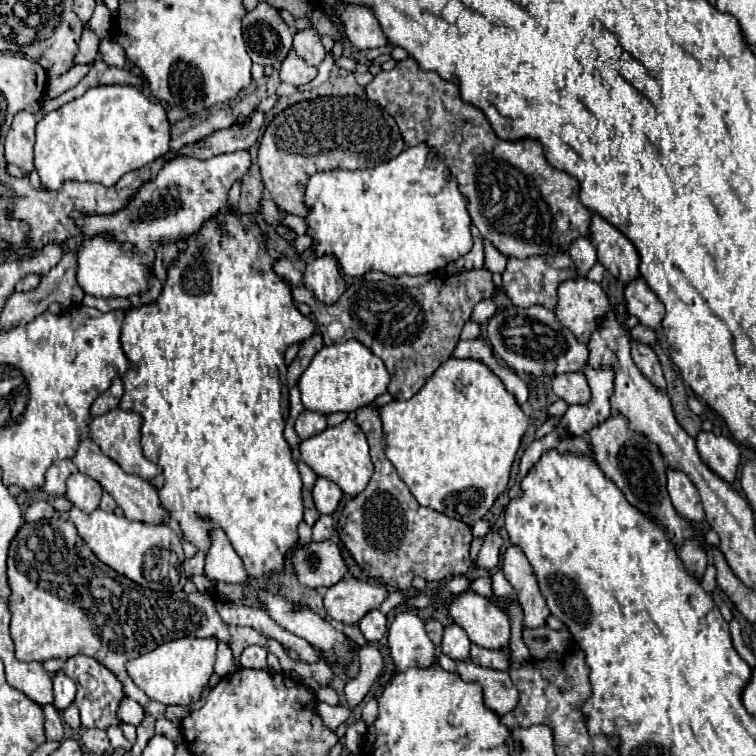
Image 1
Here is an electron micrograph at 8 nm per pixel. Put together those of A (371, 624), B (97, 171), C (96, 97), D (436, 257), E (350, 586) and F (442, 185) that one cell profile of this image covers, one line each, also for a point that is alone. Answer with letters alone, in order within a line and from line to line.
A
B C
D F
E

